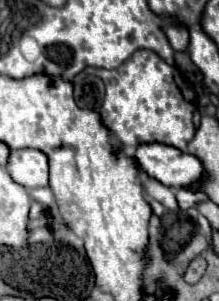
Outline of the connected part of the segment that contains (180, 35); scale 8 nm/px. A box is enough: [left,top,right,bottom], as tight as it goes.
[163,26,189,52]

